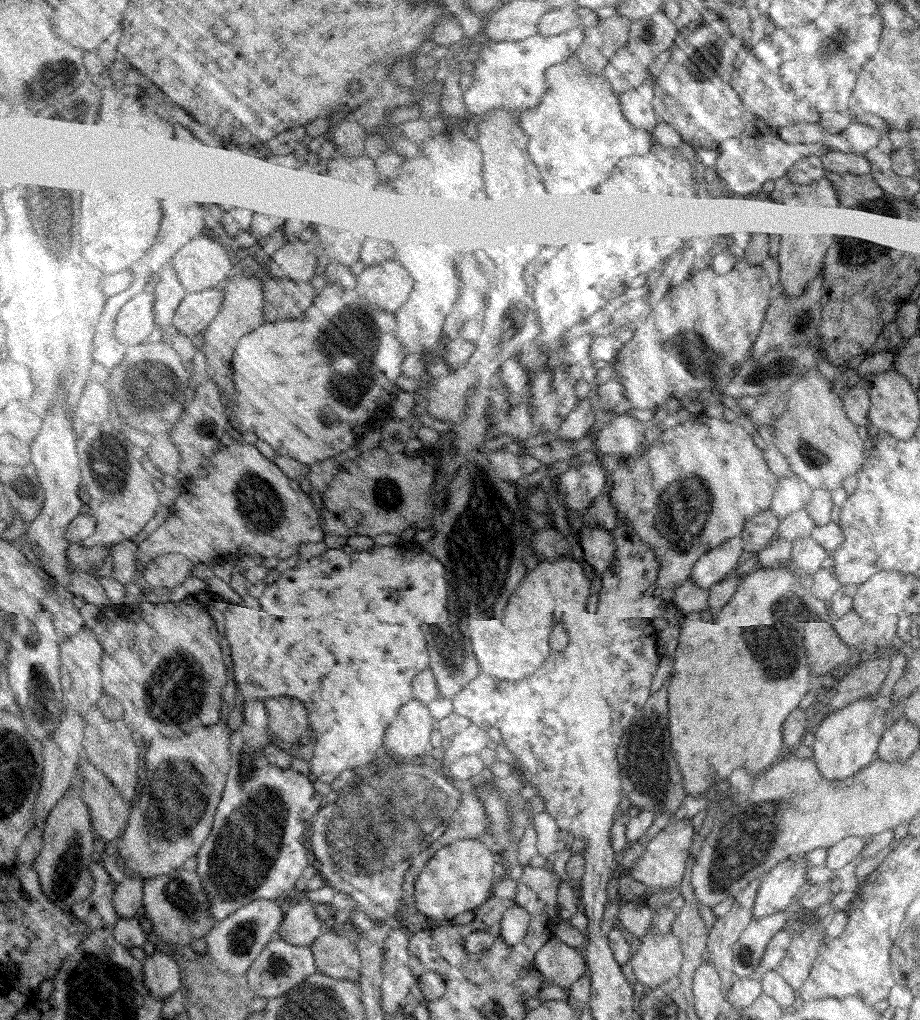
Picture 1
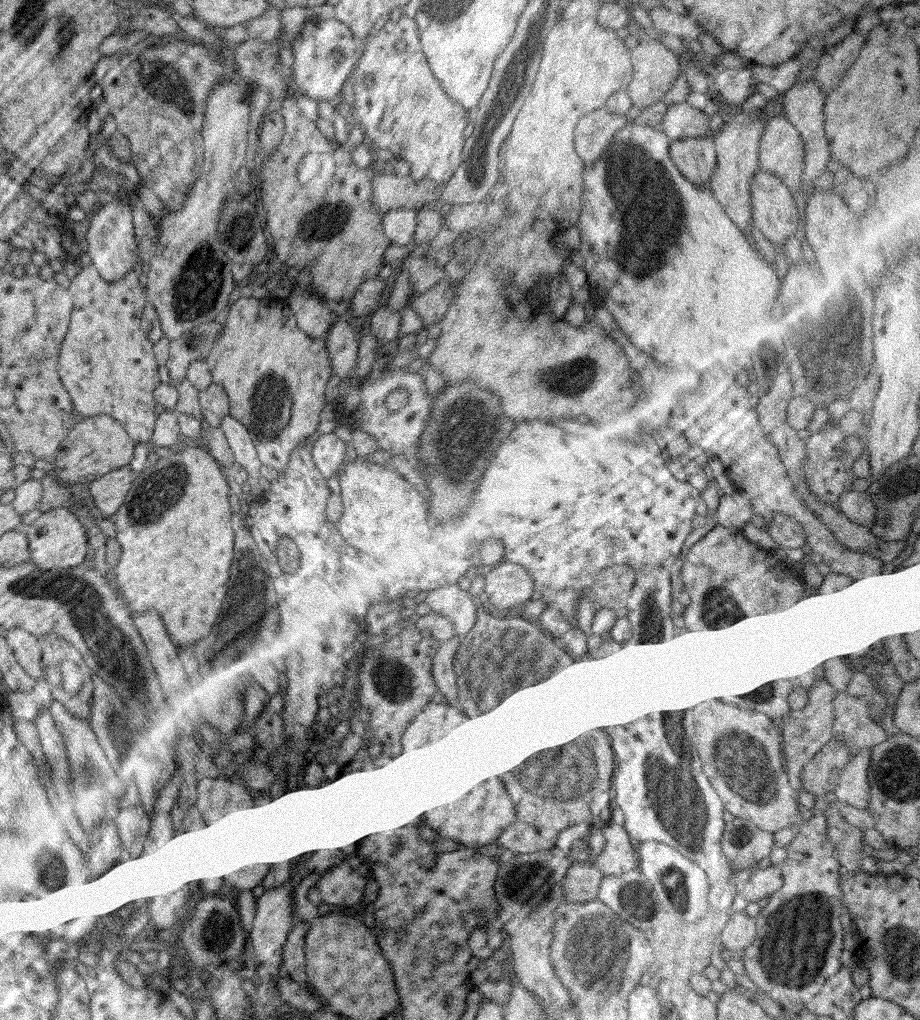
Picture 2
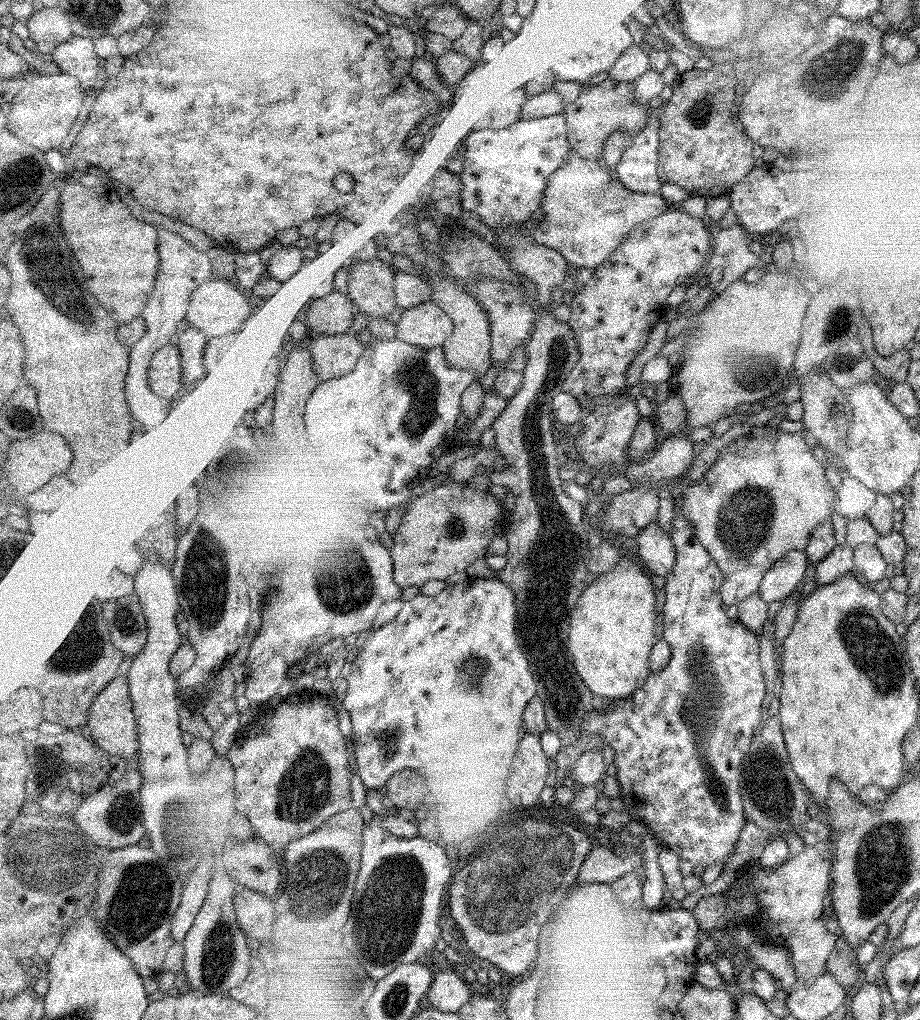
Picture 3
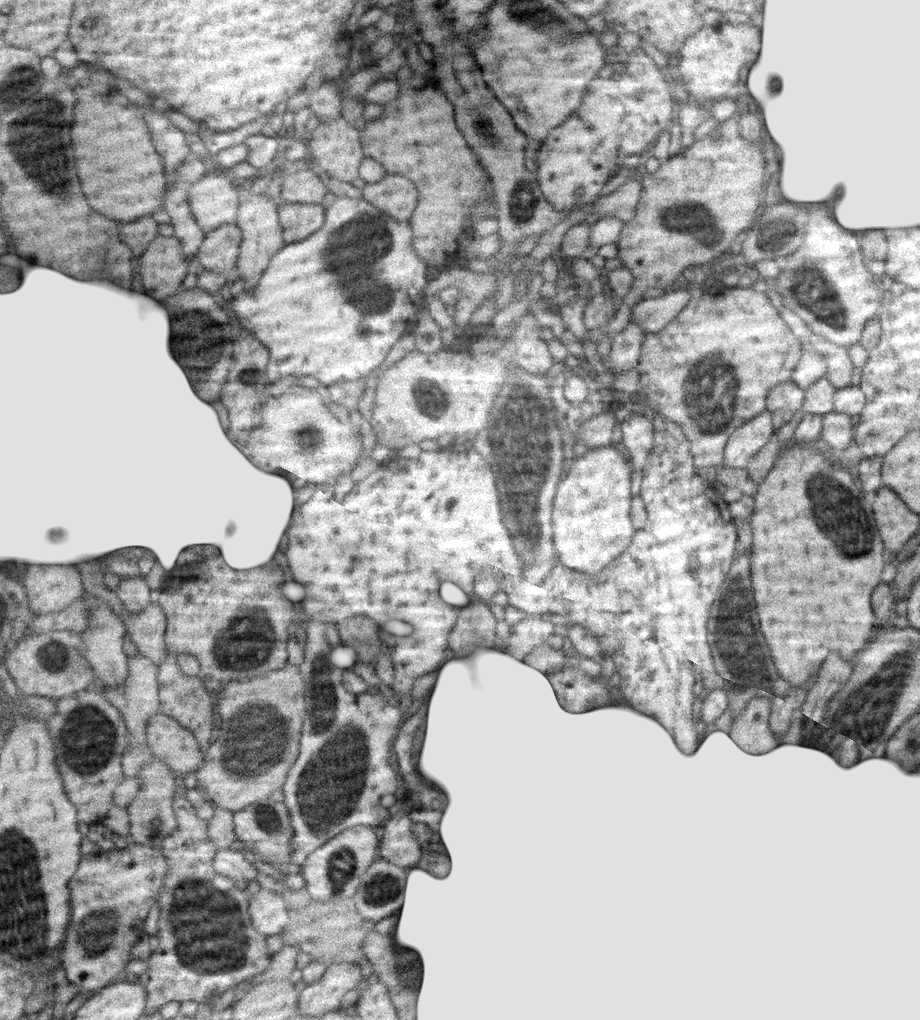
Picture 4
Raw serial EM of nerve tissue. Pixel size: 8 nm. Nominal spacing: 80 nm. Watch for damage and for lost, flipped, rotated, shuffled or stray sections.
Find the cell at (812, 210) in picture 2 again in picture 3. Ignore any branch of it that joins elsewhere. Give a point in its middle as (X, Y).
(163, 378)

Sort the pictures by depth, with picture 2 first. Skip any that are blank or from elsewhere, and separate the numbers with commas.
2, 4, 1, 3

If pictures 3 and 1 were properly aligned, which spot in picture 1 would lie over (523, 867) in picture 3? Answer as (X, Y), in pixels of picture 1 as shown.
(393, 814)

